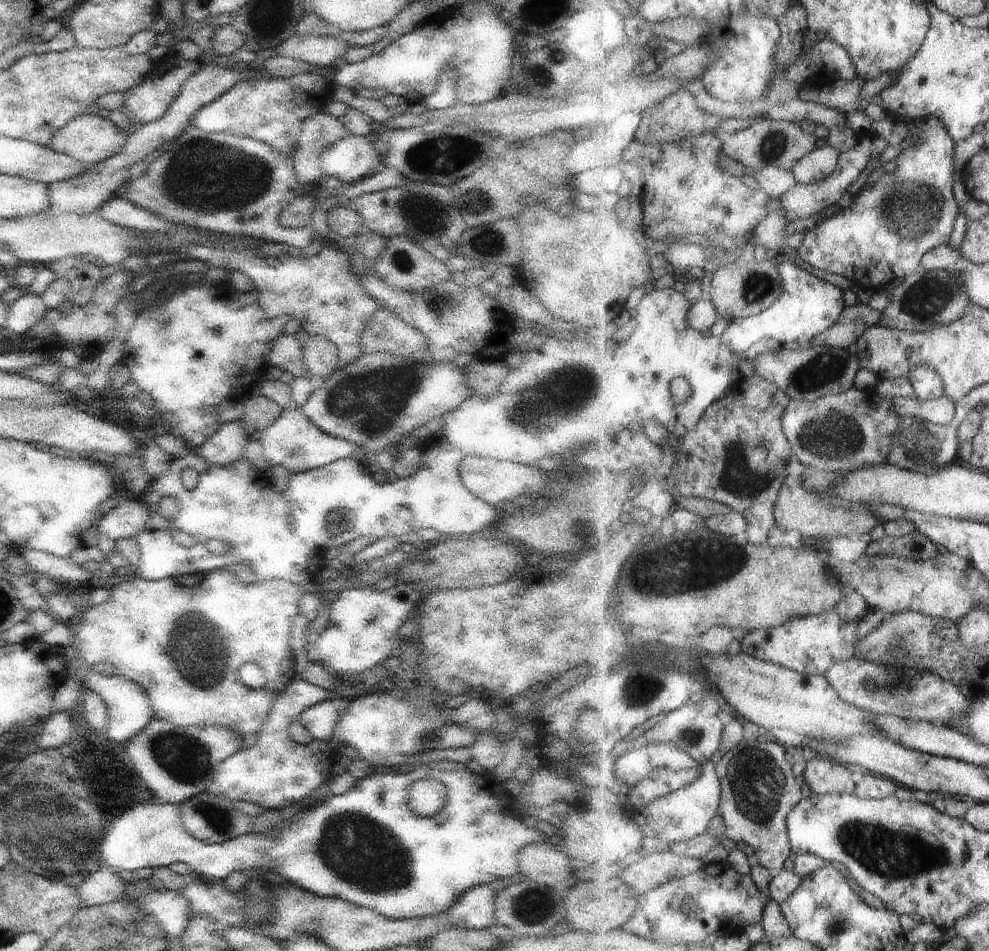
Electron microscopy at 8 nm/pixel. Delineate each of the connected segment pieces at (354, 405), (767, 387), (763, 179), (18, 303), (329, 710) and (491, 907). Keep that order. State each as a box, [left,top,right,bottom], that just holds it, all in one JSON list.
[[301,353,471,457],[678,372,792,545],[749,166,800,198],[5,292,47,334],[299,699,339,743],[449,885,496,929]]

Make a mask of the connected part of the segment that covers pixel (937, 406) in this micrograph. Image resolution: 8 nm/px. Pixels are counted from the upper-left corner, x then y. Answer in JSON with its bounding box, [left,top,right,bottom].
[895,394,957,425]

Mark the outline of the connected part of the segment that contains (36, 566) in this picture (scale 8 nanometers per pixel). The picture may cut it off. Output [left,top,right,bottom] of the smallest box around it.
[20,548,100,584]

